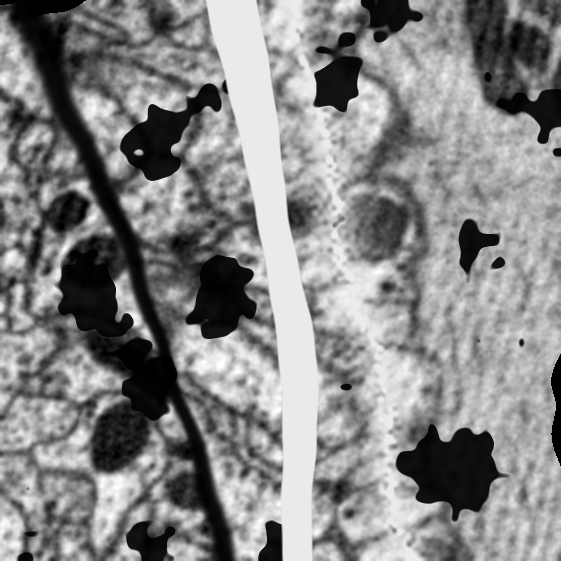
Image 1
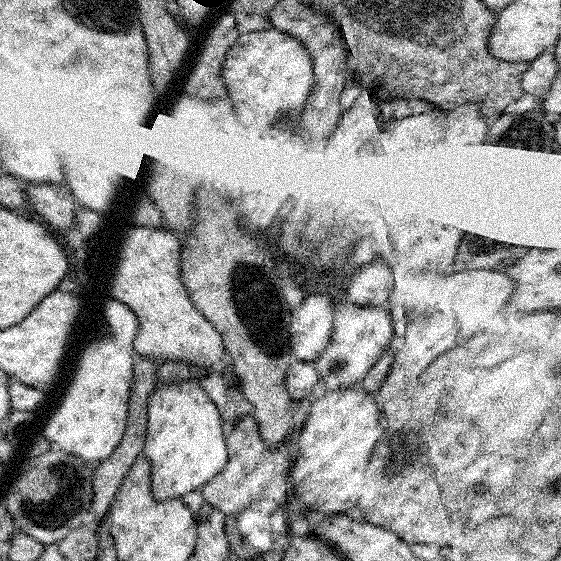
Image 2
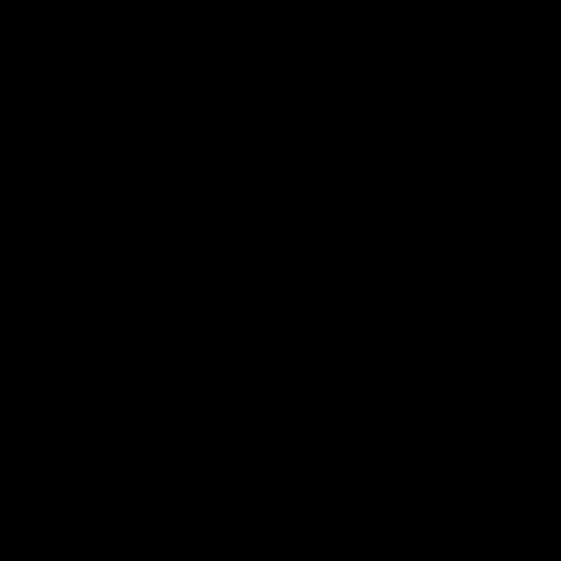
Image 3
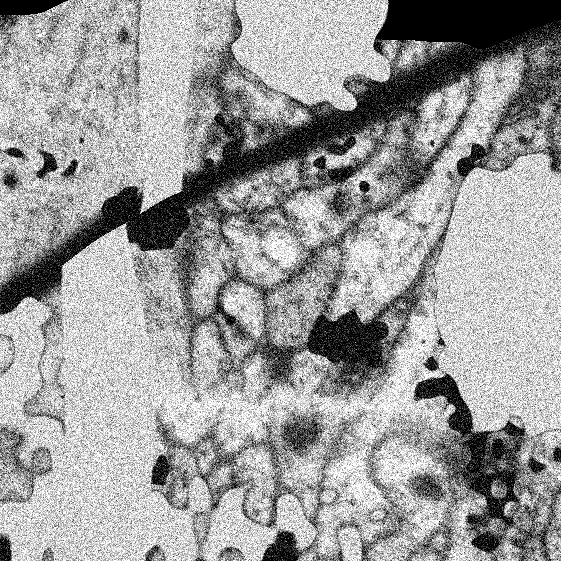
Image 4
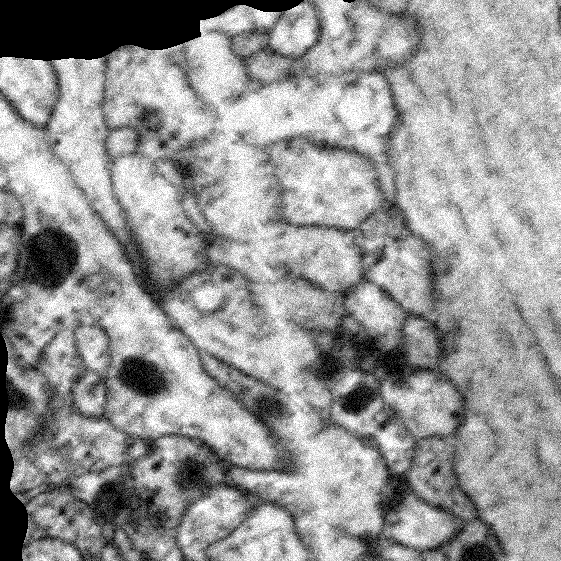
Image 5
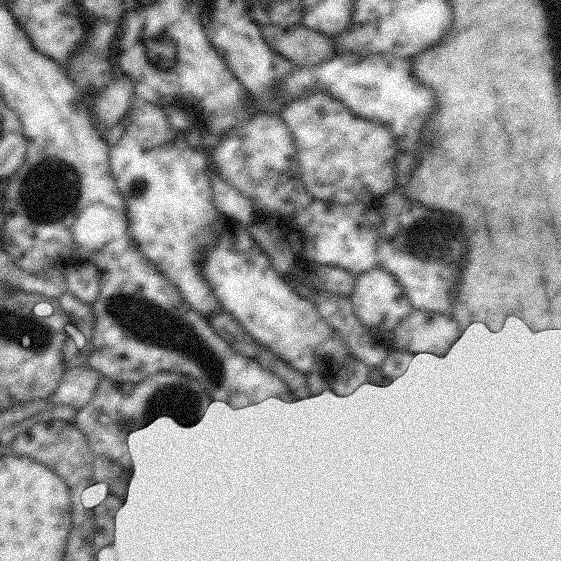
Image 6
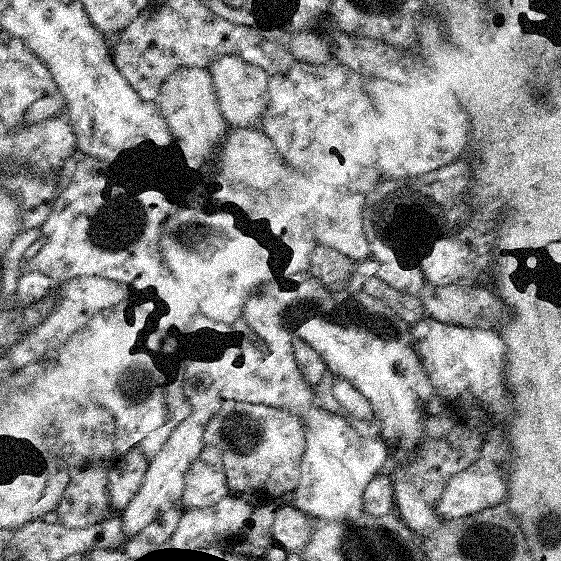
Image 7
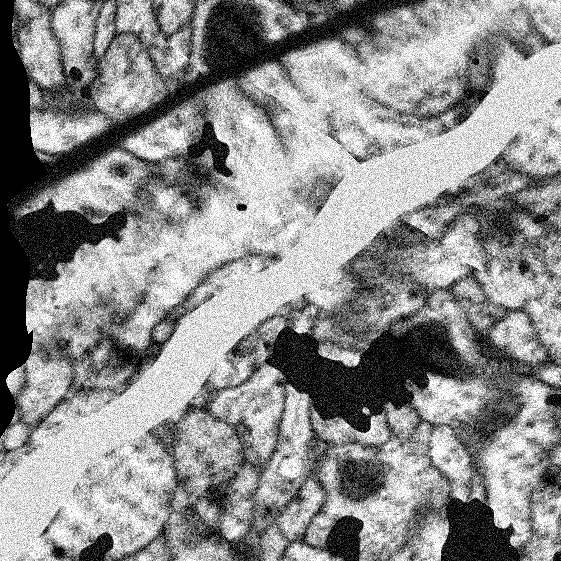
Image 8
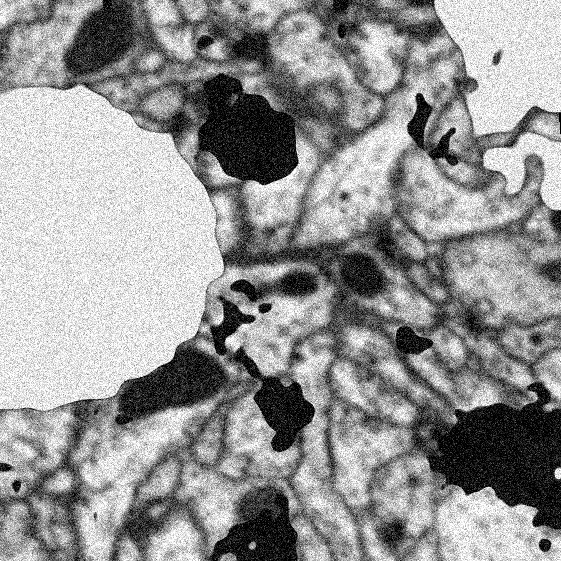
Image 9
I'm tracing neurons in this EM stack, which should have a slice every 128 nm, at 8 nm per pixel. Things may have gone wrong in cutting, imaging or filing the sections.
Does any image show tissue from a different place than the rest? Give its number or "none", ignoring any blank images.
2

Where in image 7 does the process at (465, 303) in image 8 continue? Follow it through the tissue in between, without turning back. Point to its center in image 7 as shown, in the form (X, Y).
(336, 271)

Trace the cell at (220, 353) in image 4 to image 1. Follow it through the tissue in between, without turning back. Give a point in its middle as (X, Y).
(389, 323)

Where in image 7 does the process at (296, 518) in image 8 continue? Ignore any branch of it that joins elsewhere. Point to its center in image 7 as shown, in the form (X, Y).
(206, 485)

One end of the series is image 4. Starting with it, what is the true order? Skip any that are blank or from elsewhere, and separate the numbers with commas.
4, 5, 6, 1, 7, 9, 8

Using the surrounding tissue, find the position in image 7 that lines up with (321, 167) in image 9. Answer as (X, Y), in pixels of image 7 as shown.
(167, 118)

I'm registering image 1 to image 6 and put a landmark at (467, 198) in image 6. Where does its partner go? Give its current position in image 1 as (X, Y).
(398, 181)

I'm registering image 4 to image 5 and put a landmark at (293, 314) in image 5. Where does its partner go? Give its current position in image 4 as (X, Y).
(296, 312)

